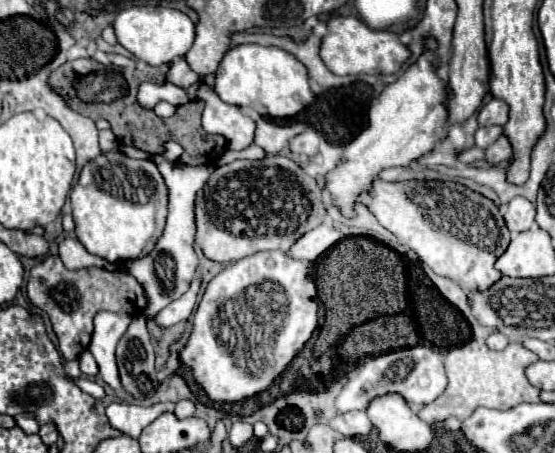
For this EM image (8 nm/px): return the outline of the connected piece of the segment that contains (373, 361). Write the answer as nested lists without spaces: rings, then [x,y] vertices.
[[[428,346],[402,348],[388,354],[380,354],[370,358],[362,366],[350,372],[348,382],[340,390],[336,398],[336,412],[344,414],[348,410],[366,410],[372,398],[380,398],[380,394],[400,394],[408,404],[428,404],[436,400],[446,388],[446,372],[442,364],[442,356]]]

